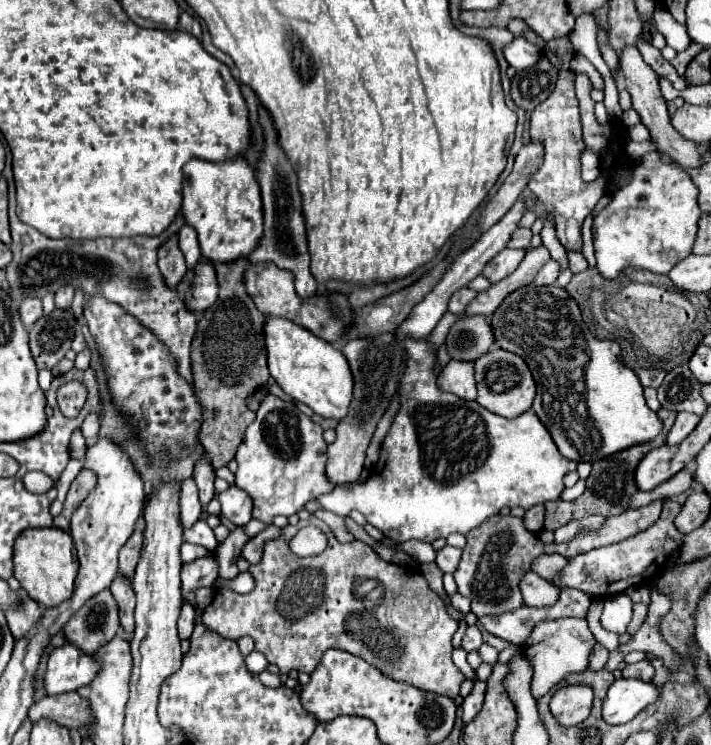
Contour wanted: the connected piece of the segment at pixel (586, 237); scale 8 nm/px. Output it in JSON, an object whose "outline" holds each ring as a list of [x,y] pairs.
{"outline":[[[590,213],[582,225],[582,238],[583,238],[583,247],[582,254],[586,258],[589,268],[596,266],[596,259],[594,255],[593,239],[592,239],[592,223],[594,220],[594,215]]]}

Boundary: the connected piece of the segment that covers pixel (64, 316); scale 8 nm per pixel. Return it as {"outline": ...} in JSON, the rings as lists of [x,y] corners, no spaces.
{"outline":[[[54,309],[50,315],[40,317],[30,329],[30,351],[38,369],[52,369],[70,349],[76,317],[70,309]]]}

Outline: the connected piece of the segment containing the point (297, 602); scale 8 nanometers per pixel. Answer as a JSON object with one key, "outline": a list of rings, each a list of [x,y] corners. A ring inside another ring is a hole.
{"outline":[[[310,515],[308,521],[284,527],[278,539],[266,541],[260,563],[252,565],[248,571],[254,577],[256,587],[246,595],[230,589],[218,589],[200,619],[212,631],[232,641],[250,635],[256,641],[256,651],[264,653],[266,659],[280,669],[280,673],[288,675],[292,669],[298,673],[312,673],[324,651],[342,649],[378,667],[378,671],[394,681],[404,681],[422,691],[446,695],[450,699],[458,697],[460,685],[466,679],[466,675],[452,663],[450,641],[458,629],[458,621],[448,615],[442,599],[428,587],[418,569],[388,563],[362,541],[340,543],[330,529],[326,529],[324,521]],[[306,525],[320,527],[320,531],[328,537],[328,547],[320,555],[298,557],[288,547],[288,541]]]}

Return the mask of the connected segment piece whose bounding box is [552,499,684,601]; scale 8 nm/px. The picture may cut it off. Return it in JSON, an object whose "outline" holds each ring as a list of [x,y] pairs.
{"outline":[[[666,499],[664,501],[664,509],[660,519],[650,525],[648,529],[644,529],[642,533],[638,533],[636,537],[624,539],[620,543],[614,545],[606,545],[600,549],[594,549],[590,553],[582,553],[578,555],[578,561],[570,561],[570,567],[564,567],[560,571],[560,577],[552,579],[552,585],[562,587],[574,587],[584,591],[590,601],[598,601],[604,599],[608,595],[614,593],[624,593],[626,589],[646,583],[646,579],[652,579],[660,567],[664,567],[668,555],[678,549],[678,545],[682,545],[684,533],[678,533],[678,529],[674,527],[674,517],[680,513],[680,505]]]}

